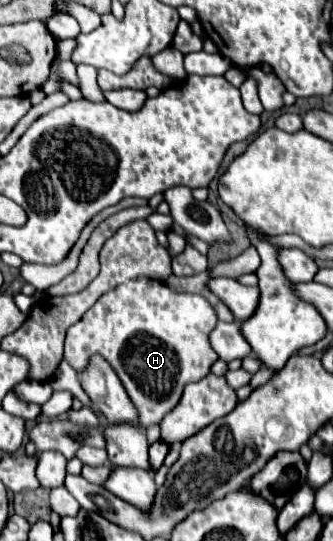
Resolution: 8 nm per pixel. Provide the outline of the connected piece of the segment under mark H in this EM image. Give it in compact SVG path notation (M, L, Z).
M129 280L129 284L121 284L115 290L101 296L97 304L93 304L93 308L89 308L89 312L85 312L85 316L67 330L65 360L71 364L77 376L81 376L91 356L101 354L101 358L107 360L109 366L115 370L129 398L137 406L141 424L149 428L151 424L159 424L163 416L177 406L185 384L205 378L211 366L219 360L217 352L213 352L209 344L209 332L215 326L217 314L203 296L173 292L157 280Z

